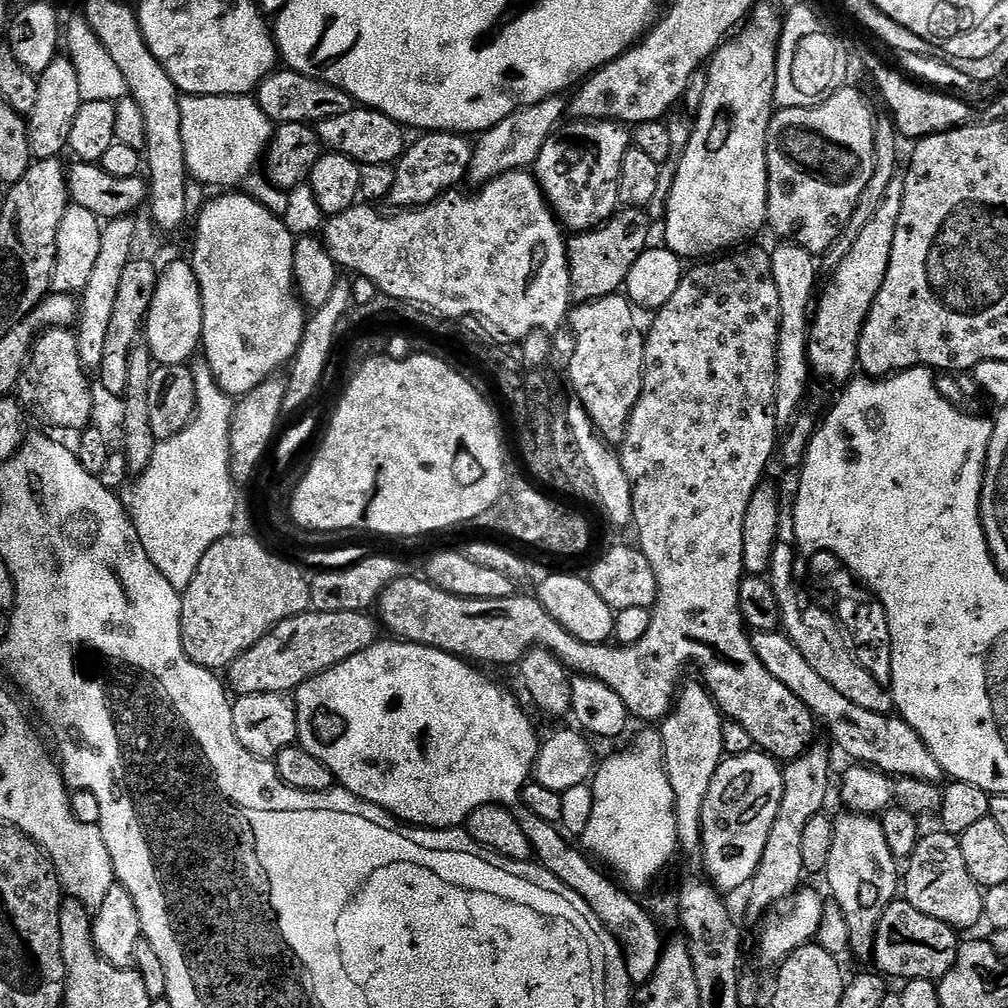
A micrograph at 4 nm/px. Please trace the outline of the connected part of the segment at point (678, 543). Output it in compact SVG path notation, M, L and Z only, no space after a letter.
M767 251L748 252L745 256L732 256L736 254L724 254L719 258L709 259L707 262L697 263L689 267L683 273L681 284L678 286L670 300L661 306L660 310L651 318L652 329L647 329L644 341L644 389L630 414L628 428L624 431L624 439L618 445L618 455L624 472L632 487L632 524L640 535L638 547L646 554L650 566L654 569L654 578L658 580L658 594L656 605L651 608L649 630L642 638L633 644L623 646L605 646L603 644L591 644L574 638L561 624L554 622L550 614L540 605L535 595L519 596L513 594L506 598L494 598L493 600L475 600L474 598L462 598L442 590L437 584L427 578L419 580L416 576L402 574L380 595L378 601L378 620L381 625L389 628L391 635L397 640L404 640L407 644L421 644L442 650L451 656L458 656L461 660L480 664L512 664L519 665L521 658L534 648L547 648L548 652L557 657L561 664L568 669L569 673L576 676L588 676L591 680L602 682L622 698L629 717L640 720L663 721L664 717L672 710L673 703L678 695L678 685L681 683L680 675L684 672L687 664L705 664L708 667L708 680L706 687L712 693L712 699L716 707L729 721L738 723L752 739L753 745L759 751L769 755L777 762L797 760L801 754L808 751L814 743L818 721L812 715L810 709L786 690L782 683L771 676L764 668L758 656L754 654L751 646L752 637L746 627L742 614L738 594L740 593L740 582L746 573L744 570L744 555L742 554L742 530L746 522L746 510L750 506L750 498L756 493L765 479L764 471L768 463L778 452L778 438L776 431L776 355L778 354L778 342L780 341L780 303L778 302L778 286L774 286L772 277L772 258Z

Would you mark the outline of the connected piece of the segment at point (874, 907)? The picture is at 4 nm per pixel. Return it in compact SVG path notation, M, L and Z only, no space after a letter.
M837 815L834 820L834 843L826 879L832 891L831 899L840 908L848 927L851 955L868 958L876 940L876 923L898 896L898 861L886 846L886 834L882 834L880 820L875 815L844 815Z

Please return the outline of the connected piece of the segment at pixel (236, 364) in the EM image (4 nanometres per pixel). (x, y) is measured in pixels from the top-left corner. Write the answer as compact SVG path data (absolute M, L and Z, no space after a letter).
M236 194L213 195L216 197L201 210L196 220L196 241L192 244L190 263L200 287L203 359L207 360L212 379L218 387L229 396L239 398L262 382L273 379L280 367L283 369L291 365L302 342L306 312L294 291L294 237L288 232L283 219L260 203L255 195L232 195Z

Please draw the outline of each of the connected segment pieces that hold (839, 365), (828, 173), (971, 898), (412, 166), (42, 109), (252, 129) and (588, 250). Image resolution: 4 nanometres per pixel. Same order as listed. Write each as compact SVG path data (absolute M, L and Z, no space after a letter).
M897 174L887 187L874 218L863 227L840 264L831 269L832 277L825 288L823 285L815 301L808 333L808 363L815 375L817 372L822 379L833 380L837 386L847 384L857 371L858 342L890 266L890 250L894 250L894 230L898 230L898 214L902 214L903 197L904 178Z
M845 86L838 89L826 102L813 108L780 108L768 123L768 219L767 227L773 228L780 235L779 239L802 246L813 254L824 254L839 239L841 232L850 222L851 215L860 201L860 195L866 188L875 166L875 132L877 121L872 118L872 108L868 100L856 88Z
M935 831L929 836L921 835L906 861L908 869L902 872L903 899L914 910L922 910L922 914L930 914L930 918L938 918L938 922L946 922L954 929L972 928L984 919L984 892L966 868L959 839L946 831Z
M429 132L407 145L394 167L394 186L387 203L396 210L424 208L440 199L445 192L453 191L468 176L472 161L473 141L467 135L454 132Z
M58 54L46 66L46 70L38 73L34 106L26 113L29 149L33 161L63 157L63 152L68 148L70 126L74 126L74 118L78 118L81 103L78 78L72 61L67 55Z
M251 95L246 96L184 96L179 101L181 110L181 138L184 143L184 158L185 164L188 167L189 177L193 181L196 180L200 184L209 184L210 187L216 188L212 190L232 190L235 184L240 184L252 171L256 168L256 163L261 163L262 157L265 155L266 149L272 142L274 135L274 125L272 121L266 118L266 114L260 108L260 105L256 103L255 99Z
M624 208L617 211L616 215L606 224L592 231L583 233L579 237L580 244L572 244L570 248L570 264L577 271L574 276L574 296L577 301L588 302L593 299L596 291L597 297L611 296L619 293L625 287L625 280L630 274L631 267L638 261L639 256L650 247L648 241L648 215L647 211L639 208Z

